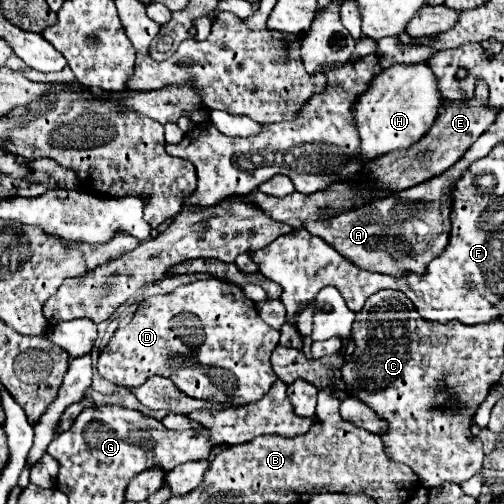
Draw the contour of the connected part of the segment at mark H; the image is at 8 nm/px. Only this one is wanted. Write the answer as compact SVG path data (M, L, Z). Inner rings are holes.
M428 62L392 64L388 70L382 70L350 108L352 122L360 134L358 158L368 162L392 150L410 148L432 128L442 106L444 98L438 88L438 78Z

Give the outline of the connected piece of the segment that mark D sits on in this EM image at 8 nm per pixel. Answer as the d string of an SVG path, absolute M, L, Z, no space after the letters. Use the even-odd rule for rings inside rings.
M216 278L198 280L176 288L172 294L152 296L148 302L140 302L136 318L126 328L118 328L110 342L100 350L98 372L106 380L126 388L140 386L148 376L158 374L170 378L178 390L196 400L250 404L260 400L276 380L270 354L276 348L278 338L280 332L270 328L258 316L256 304L240 292L240 286ZM190 340L200 340L200 344L192 346ZM178 358L184 358L184 366L178 366Z

